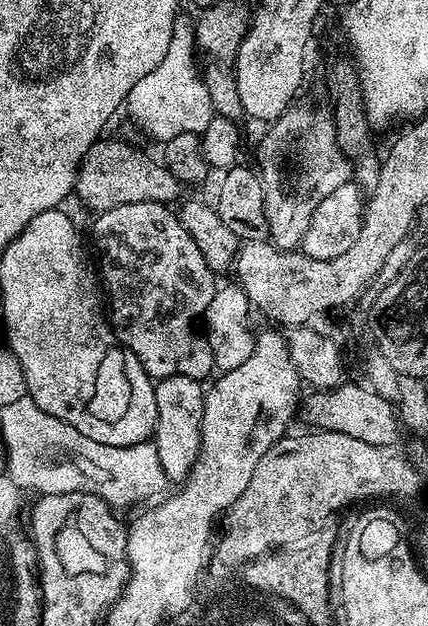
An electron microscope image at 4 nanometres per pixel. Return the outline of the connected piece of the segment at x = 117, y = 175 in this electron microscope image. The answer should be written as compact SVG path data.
M96 141L86 151L76 176L75 196L88 209L96 209L97 214L122 207L126 203L146 203L158 201L161 203L179 202L182 183L159 160L152 161L148 153L127 145L124 141Z

